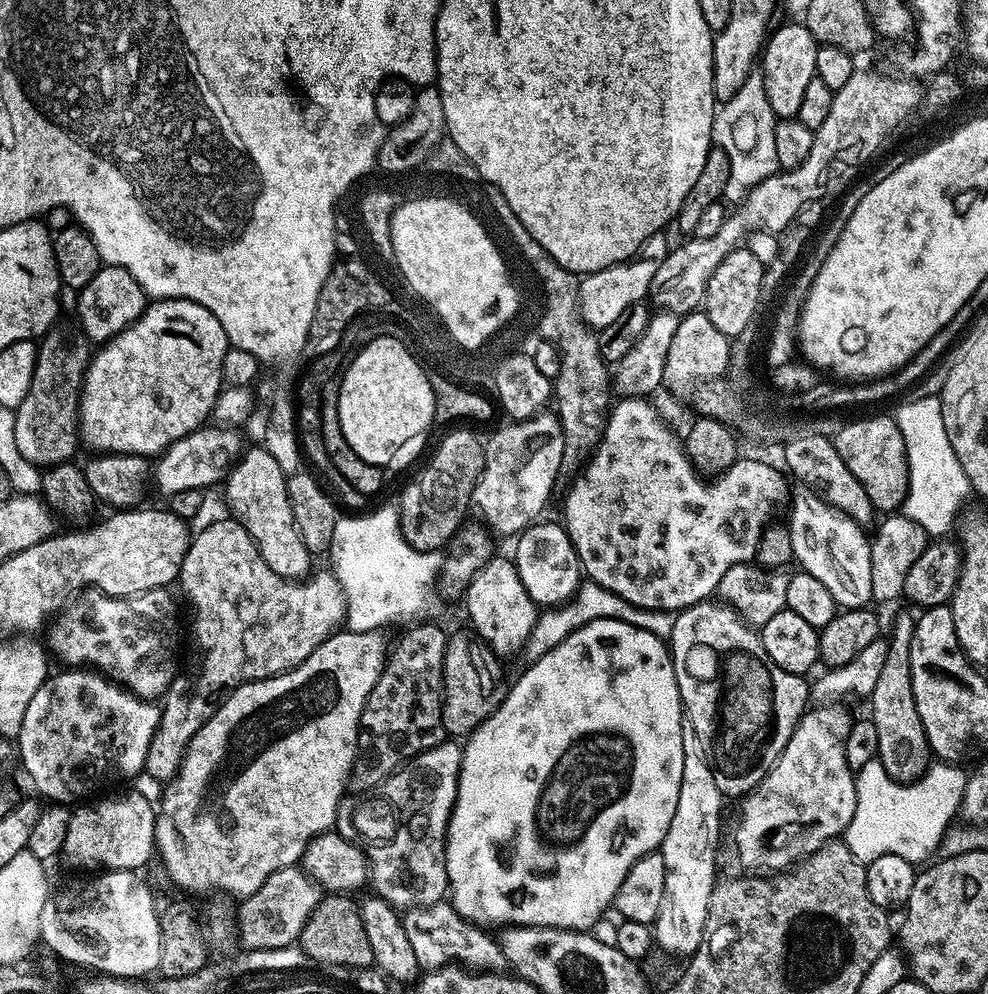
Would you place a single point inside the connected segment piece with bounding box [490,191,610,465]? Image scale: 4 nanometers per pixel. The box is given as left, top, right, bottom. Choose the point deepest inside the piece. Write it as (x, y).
(581, 386)

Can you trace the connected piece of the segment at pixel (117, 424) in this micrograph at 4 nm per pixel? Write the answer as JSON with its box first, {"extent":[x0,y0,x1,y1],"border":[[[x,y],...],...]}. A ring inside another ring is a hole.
{"extent":[78,300,229,458],"border":[[[158,300],[149,303],[144,313],[129,328],[122,330],[114,339],[99,345],[93,351],[92,361],[88,363],[88,369],[84,372],[84,382],[80,386],[80,427],[78,436],[83,447],[85,444],[86,447],[93,448],[91,451],[96,454],[132,452],[136,456],[145,458],[159,457],[167,450],[169,444],[178,442],[184,435],[199,429],[209,417],[212,408],[216,404],[216,398],[222,391],[220,379],[222,358],[227,354],[229,347],[228,339],[218,322],[218,318],[214,318],[214,314],[210,314],[210,310],[206,310],[201,304],[195,304],[189,300]]]}

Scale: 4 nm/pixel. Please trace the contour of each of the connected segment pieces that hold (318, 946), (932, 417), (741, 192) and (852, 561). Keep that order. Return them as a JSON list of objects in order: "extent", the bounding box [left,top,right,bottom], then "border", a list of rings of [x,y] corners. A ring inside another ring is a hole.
[{"extent":[298,894,374,970],"border":[[[328,894],[321,898],[302,930],[298,947],[311,963],[313,960],[316,964],[344,965],[357,970],[373,967],[374,950],[370,950],[370,938],[366,938],[366,930],[362,926],[360,905],[348,894]]]},{"extent":[895,395,971,538],"border":[[[937,395],[916,398],[902,405],[898,414],[895,413],[895,422],[902,434],[903,444],[906,446],[908,466],[907,496],[902,505],[902,514],[908,519],[922,526],[929,537],[940,538],[947,535],[952,526],[954,516],[964,504],[964,500],[971,493],[971,484],[966,478],[965,468],[958,462],[954,448],[950,445],[949,434],[942,419],[941,400]]]},{"extent":[712,82,780,202],"border":[[[749,82],[738,90],[732,100],[719,105],[712,138],[715,147],[721,148],[730,158],[730,178],[726,182],[724,200],[739,202],[747,198],[755,187],[770,178],[780,168],[778,153],[775,149],[775,130],[778,117],[770,106],[770,98],[763,86]]]},{"extent":[786,485,873,610],"border":[[[795,485],[790,492],[788,511],[790,516],[786,519],[786,527],[791,534],[791,548],[793,559],[799,567],[814,578],[818,578],[824,585],[828,594],[832,596],[837,607],[844,610],[854,608],[865,608],[873,599],[872,597],[872,572],[871,572],[871,550],[869,537],[865,536],[865,529],[850,519],[848,515],[842,514],[832,504],[828,504],[812,488],[804,485]]]}]

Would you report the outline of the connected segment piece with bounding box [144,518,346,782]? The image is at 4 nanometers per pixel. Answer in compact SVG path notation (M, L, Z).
M227 519L206 525L197 536L195 533L189 539L186 558L180 567L178 580L187 588L187 596L191 596L187 607L196 611L196 626L190 657L181 669L182 678L171 684L162 697L160 721L144 763L144 772L163 782L171 781L176 775L188 743L215 714L220 701L229 692L252 680L265 680L277 676L279 672L290 671L344 624L346 602L342 588L331 570L313 571L301 580L274 574L274 570L266 566L256 544L239 520Z

